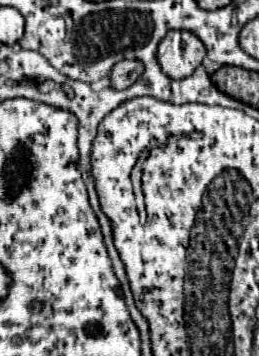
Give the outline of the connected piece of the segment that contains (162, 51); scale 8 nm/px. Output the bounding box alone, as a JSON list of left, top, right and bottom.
[157,31,205,79]

